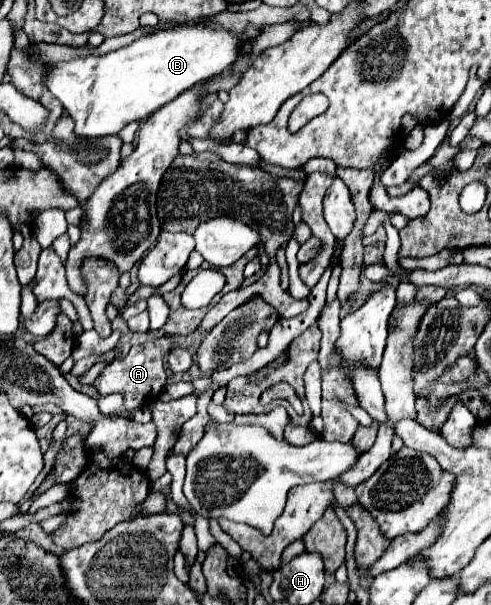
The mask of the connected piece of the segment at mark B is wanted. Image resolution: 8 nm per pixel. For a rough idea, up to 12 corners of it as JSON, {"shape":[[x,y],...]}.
{"shape":[[189,23],[45,85],[75,135],[119,135],[225,71],[245,35]]}

